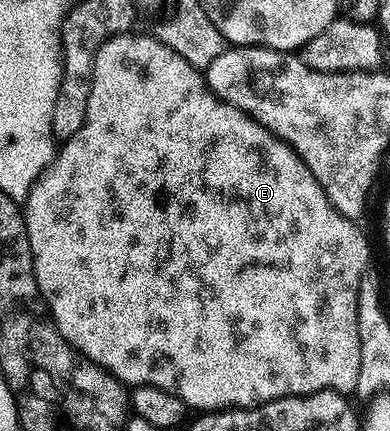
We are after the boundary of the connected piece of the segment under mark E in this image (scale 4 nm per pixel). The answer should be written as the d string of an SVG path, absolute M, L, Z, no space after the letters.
M138 31L121 32L111 36L95 52L95 65L91 71L91 89L89 90L89 110L85 110L85 122L81 122L81 130L73 134L73 138L62 141L58 145L51 165L35 179L35 185L25 197L23 221L29 234L29 246L33 254L33 270L37 278L37 286L41 290L47 310L55 322L55 328L73 347L83 356L88 356L97 366L101 366L111 375L123 381L127 386L148 384L157 386L161 390L169 390L177 394L187 403L188 409L198 410L200 413L217 412L229 408L256 408L259 404L280 400L286 396L308 396L314 392L342 392L354 393L357 386L357 374L361 374L361 338L359 337L359 323L357 322L357 298L359 297L359 283L364 272L368 271L371 260L371 248L367 245L367 236L359 232L360 225L353 220L346 220L329 202L325 190L313 178L309 166L305 166L303 159L292 150L281 138L277 138L265 126L258 124L252 116L247 116L237 106L225 102L212 92L207 86L204 73L194 68L177 50L169 50L165 42L161 42L158 35L138 36Z

